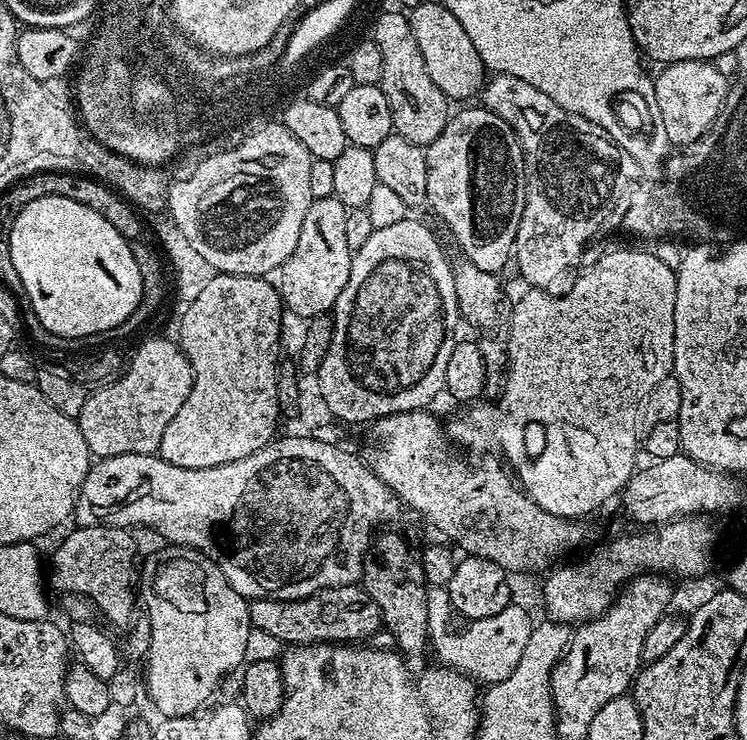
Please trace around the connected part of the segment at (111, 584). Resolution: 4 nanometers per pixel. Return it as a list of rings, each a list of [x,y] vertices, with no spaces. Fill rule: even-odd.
[[[75,527],[56,548],[48,582],[61,593],[79,594],[116,626],[127,627],[133,619],[138,584],[138,553],[129,529],[106,527]]]

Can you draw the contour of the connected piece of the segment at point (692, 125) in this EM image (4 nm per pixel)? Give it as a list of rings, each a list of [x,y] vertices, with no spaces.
[[[687,60],[686,62],[665,65],[655,77],[656,102],[660,118],[668,138],[684,138],[683,130],[690,134],[690,140],[701,127],[710,124],[726,98],[730,85],[729,77],[721,74],[711,61]]]

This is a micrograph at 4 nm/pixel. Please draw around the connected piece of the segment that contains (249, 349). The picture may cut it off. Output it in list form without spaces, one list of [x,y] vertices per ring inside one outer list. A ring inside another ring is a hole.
[[[214,274],[210,282],[206,282],[206,287],[194,302],[190,302],[184,309],[184,317],[180,320],[180,336],[178,343],[180,349],[188,355],[188,361],[192,364],[192,389],[190,398],[182,402],[182,410],[174,414],[170,421],[170,426],[166,426],[166,434],[162,434],[159,456],[166,462],[174,466],[186,466],[187,468],[209,468],[218,466],[226,462],[234,462],[262,450],[271,443],[277,435],[276,423],[282,420],[282,413],[278,406],[278,390],[276,389],[276,369],[278,367],[278,355],[276,347],[280,344],[280,312],[282,313],[282,301],[277,285],[271,284],[271,279],[263,276],[229,276],[227,274]]]

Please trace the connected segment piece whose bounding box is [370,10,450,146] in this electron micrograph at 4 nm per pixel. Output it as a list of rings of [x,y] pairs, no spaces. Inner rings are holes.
[[[395,11],[382,13],[373,22],[370,32],[370,39],[382,54],[382,78],[379,86],[386,94],[386,102],[390,102],[393,133],[415,144],[427,146],[434,142],[434,138],[438,138],[438,134],[442,134],[450,115],[450,101],[430,79],[426,62],[422,62],[422,53],[418,50],[418,41],[414,39],[414,30],[410,30],[407,15],[403,11]]]

